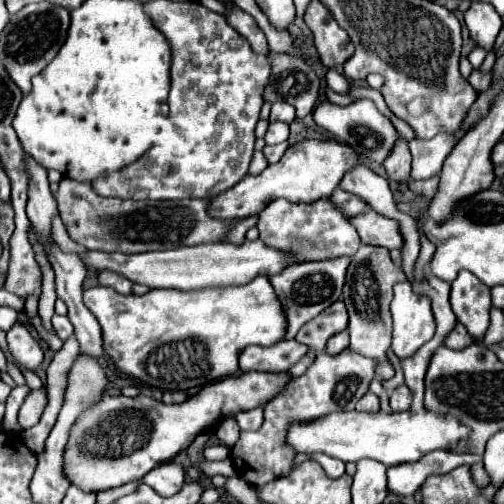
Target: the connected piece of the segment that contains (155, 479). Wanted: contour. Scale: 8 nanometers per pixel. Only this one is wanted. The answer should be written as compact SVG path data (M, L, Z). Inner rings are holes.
M176 462L162 464L162 466L158 466L146 474L144 484L152 486L162 496L172 496L184 484L184 470Z

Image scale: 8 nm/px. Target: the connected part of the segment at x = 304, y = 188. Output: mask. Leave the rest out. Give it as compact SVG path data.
M302 140L294 146L290 146L282 160L276 164L270 164L264 172L258 176L244 176L236 186L222 192L210 202L210 216L234 220L234 218L248 218L262 212L264 202L272 202L278 198L286 198L290 202L314 202L326 196L332 196L332 192L338 188L340 180L358 164L358 154L348 144L338 140Z

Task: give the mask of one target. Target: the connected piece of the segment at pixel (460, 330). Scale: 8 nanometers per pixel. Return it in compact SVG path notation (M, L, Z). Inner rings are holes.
M456 322L456 326L452 328L452 332L446 336L444 346L446 346L446 348L452 348L452 350L462 350L462 348L470 346L472 342L474 342L474 340L472 340L470 334L466 332L466 328L464 328L460 322Z

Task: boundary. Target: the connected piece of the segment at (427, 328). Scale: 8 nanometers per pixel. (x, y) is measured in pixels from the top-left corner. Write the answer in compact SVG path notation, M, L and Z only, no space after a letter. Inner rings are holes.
M408 280L394 286L392 318L392 352L400 360L410 358L422 344L426 344L434 336L436 326L430 300L426 296L416 294Z

